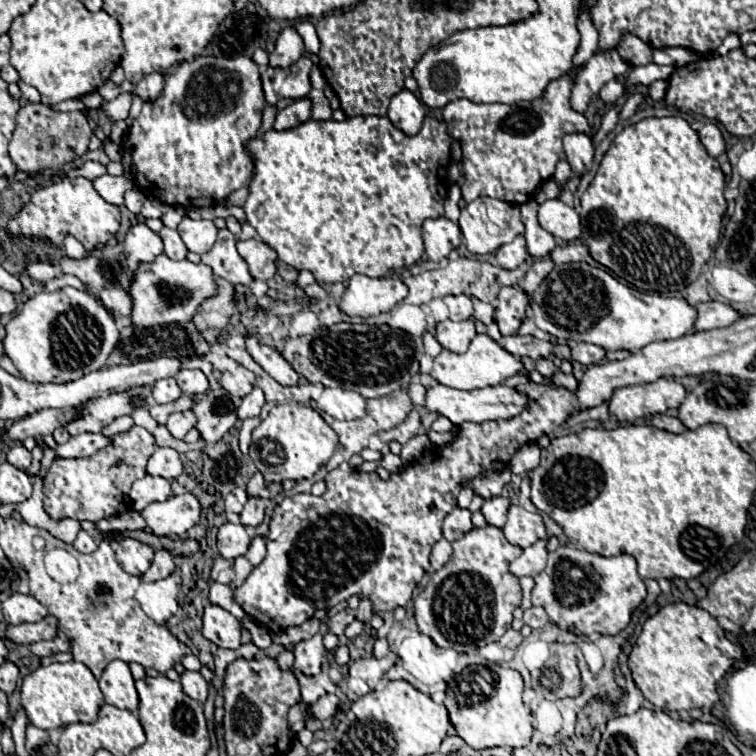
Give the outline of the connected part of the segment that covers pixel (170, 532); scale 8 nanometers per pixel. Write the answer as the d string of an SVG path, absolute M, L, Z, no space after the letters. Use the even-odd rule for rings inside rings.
M193 494L171 496L163 504L149 504L141 516L157 536L183 536L201 518L201 502Z

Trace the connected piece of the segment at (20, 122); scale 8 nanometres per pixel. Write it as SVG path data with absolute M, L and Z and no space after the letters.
M27 102L17 112L17 128L9 144L9 156L19 170L41 172L49 168L59 168L65 162L71 162L87 152L91 134L93 132L89 128L89 122L81 112L57 112L41 102Z

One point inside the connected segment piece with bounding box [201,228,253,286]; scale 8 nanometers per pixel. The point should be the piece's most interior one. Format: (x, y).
(224, 260)

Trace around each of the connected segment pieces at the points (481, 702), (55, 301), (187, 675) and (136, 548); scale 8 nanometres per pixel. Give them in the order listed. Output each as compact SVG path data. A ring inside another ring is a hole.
M497 664L469 666L453 676L447 688L445 708L449 710L451 724L471 748L483 750L493 746L521 748L531 742L531 710L523 704L523 678L517 670Z
M61 288L57 292L39 292L29 298L21 312L7 324L7 334L3 338L5 354L13 360L15 368L21 372L23 380L31 384L67 384L85 374L91 374L105 366L107 356L113 352L119 330L115 326L113 316L87 292L75 288Z
M185 670L183 676L181 676L181 684L183 684L185 694L191 696L193 700L197 700L197 702L205 702L205 700L207 700L209 686L207 686L205 678L203 678L199 672L189 672L189 670Z
M123 538L119 540L119 546L117 546L117 560L119 564L123 564L123 570L125 572L131 572L131 574L145 574L153 562L153 546L149 544L143 544L139 540L133 540L133 538Z

